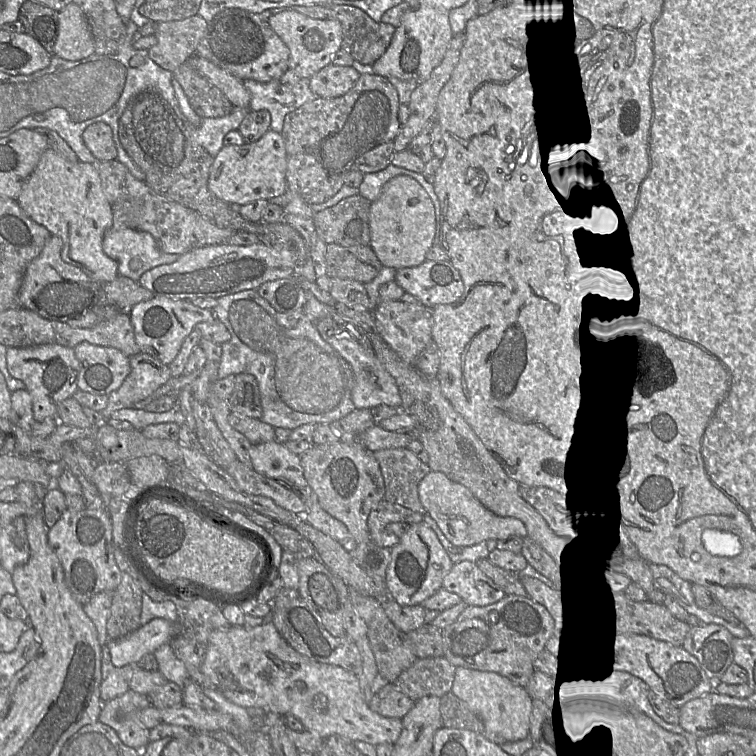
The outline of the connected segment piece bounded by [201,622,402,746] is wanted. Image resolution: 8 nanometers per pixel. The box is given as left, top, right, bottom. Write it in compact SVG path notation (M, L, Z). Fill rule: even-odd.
M272 622L255 627L230 626L214 630L208 639L201 670L212 683L212 687L232 703L244 707L262 708L266 712L280 715L291 714L299 719L305 730L326 739L338 734L351 742L364 741L369 744L394 744L402 730L400 718L385 717L374 712L360 688L356 674L337 665L320 663L295 651L281 636Z

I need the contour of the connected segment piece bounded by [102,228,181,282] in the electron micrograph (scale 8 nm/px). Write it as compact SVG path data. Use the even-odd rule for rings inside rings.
M130 228L107 231L102 248L109 258L118 263L118 274L135 282L145 272L160 265L171 264L181 256L162 252L150 233ZM134 258L142 261L142 267L136 271L130 268L130 261Z

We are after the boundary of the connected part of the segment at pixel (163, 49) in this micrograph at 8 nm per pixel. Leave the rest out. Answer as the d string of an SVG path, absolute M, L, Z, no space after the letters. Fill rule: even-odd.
M198 14L183 20L157 23L154 33L157 43L148 50L149 57L160 67L174 72L195 54L207 25Z

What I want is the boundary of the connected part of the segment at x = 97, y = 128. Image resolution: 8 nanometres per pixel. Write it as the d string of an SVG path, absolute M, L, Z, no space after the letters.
M96 122L89 125L83 132L82 138L98 161L111 161L117 158L112 129L107 123Z

